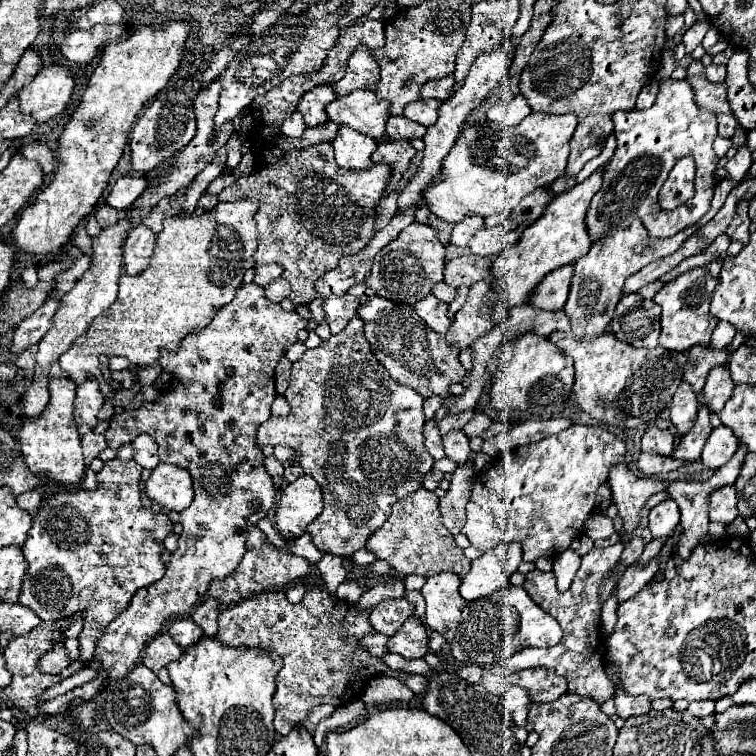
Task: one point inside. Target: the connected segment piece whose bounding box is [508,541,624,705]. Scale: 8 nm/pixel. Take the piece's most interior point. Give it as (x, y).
(579, 657)

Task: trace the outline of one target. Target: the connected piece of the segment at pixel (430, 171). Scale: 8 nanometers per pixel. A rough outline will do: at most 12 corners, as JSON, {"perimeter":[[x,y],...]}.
{"perimeter":[[514,39],[472,63],[464,85],[424,135],[424,157],[400,191],[398,213],[420,207],[460,129],[506,75]]}

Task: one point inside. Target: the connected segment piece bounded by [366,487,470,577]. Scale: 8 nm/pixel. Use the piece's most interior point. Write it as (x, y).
(413, 541)

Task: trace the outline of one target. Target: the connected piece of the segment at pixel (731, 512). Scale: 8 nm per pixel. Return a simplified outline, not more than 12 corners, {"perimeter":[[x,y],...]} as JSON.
{"perimeter":[[732,485],[710,495],[710,519],[732,523],[738,517]]}

